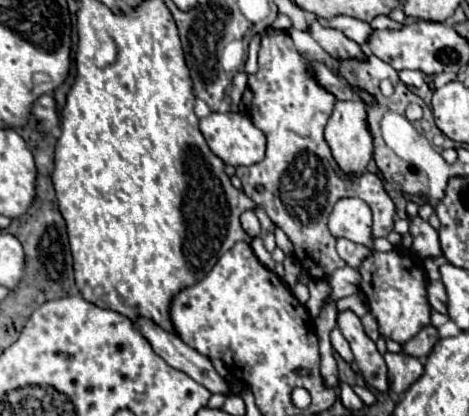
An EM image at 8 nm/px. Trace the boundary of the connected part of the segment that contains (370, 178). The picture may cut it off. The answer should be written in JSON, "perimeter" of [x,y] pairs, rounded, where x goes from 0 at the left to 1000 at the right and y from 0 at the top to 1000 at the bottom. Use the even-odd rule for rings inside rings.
{"perimeter":[[[571,84],[554,99],[550,171],[529,180],[542,224],[533,252],[537,296],[563,315],[571,334],[567,382],[537,401],[503,401],[516,459],[559,493],[584,541],[606,550],[627,589],[627,623],[665,671],[704,671],[708,656],[738,632],[716,603],[716,575],[699,555],[708,498],[729,474],[763,474],[785,488],[797,517],[793,570],[827,570],[840,550],[840,488],[819,459],[814,430],[797,416],[772,416],[763,430],[733,425],[691,339],[691,305],[712,262],[712,228],[691,219],[652,171],[657,147],[640,137],[623,94],[606,84]],[[546,450],[559,450],[550,459]]]}

